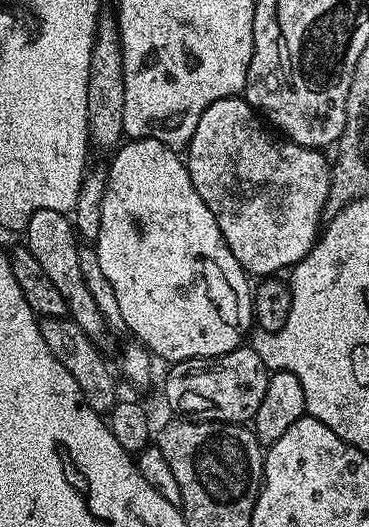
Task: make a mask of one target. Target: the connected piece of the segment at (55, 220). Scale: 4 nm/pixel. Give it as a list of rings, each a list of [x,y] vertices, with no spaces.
[[[39,209],[39,213],[31,213],[31,221],[25,226],[23,238],[24,246],[28,247],[31,253],[35,253],[39,265],[43,265],[43,273],[47,273],[55,289],[59,289],[68,316],[85,333],[99,337],[99,334],[106,331],[107,324],[83,281],[83,269],[79,269],[79,236],[70,216],[64,211]]]

